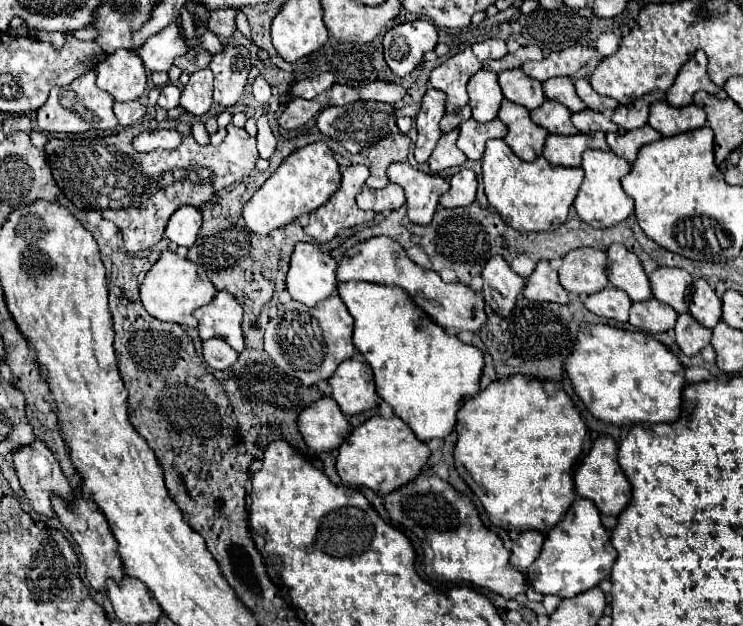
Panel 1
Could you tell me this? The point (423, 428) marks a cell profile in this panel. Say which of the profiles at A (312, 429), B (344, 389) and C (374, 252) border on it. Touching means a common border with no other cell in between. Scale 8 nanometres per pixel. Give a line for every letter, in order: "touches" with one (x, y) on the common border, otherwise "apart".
A: apart
B: touches (373, 378)
C: touches (409, 295)

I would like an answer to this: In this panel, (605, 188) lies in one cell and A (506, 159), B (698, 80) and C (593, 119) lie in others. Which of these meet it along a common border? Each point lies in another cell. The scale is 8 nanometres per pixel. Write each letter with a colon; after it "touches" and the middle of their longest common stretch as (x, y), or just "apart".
A: touches (580, 185)
B: apart
C: apart

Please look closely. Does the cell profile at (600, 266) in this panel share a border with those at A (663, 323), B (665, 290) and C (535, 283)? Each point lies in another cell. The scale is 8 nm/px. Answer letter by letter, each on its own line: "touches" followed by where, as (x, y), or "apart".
A: apart
B: apart
C: touches (562, 285)

